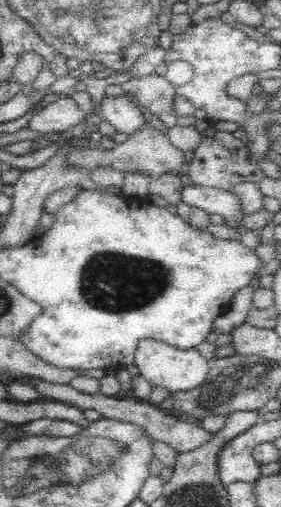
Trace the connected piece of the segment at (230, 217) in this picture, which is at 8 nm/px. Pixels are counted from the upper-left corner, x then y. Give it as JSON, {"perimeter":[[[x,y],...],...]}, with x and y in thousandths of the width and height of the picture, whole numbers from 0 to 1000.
{"perimeter":[[[651,365],[641,389],[655,400],[719,412],[733,420],[776,420],[797,430],[797,444],[819,450],[872,446],[865,430],[886,424],[861,416],[851,389],[822,375]]]}

